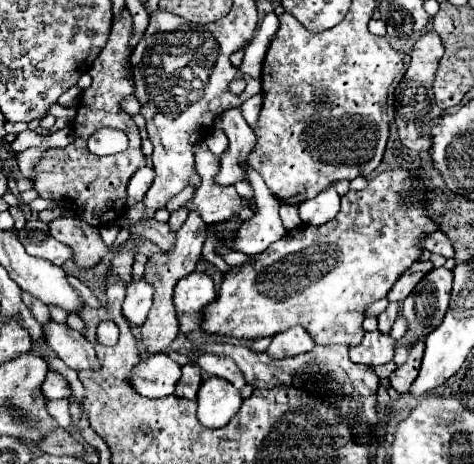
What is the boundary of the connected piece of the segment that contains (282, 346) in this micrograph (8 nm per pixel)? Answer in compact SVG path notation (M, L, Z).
M291 327L289 331L275 335L267 355L271 359L285 359L285 357L295 357L299 353L307 353L315 347L315 343L309 339L309 333L303 327Z

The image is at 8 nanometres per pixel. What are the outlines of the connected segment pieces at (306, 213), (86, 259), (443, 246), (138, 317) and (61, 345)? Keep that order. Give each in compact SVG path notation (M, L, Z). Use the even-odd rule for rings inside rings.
M333 187L321 191L321 195L299 205L299 217L307 225L323 225L339 213L339 195Z
M67 215L51 221L49 229L59 243L65 243L73 249L73 261L81 271L93 269L103 261L103 257L107 257L119 247L117 243L107 247L99 231L95 227L89 227L87 223L81 223L75 215Z
M435 231L431 235L427 235L423 241L421 241L421 247L431 251L431 253L437 253L437 255L443 255L443 257L453 257L453 245L449 243L449 239L441 233L441 231Z
M131 281L127 287L127 295L123 301L123 317L131 327L141 327L145 323L145 315L153 303L153 287L141 281Z
M51 319L45 325L45 339L47 339L49 347L55 351L55 355L67 367L71 367L75 371L99 367L99 359L95 355L93 345L79 331L73 331L71 327Z

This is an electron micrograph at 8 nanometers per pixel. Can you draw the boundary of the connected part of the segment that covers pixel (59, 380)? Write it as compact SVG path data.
M47 373L43 383L41 383L41 395L45 399L63 399L65 395L69 395L69 385L67 381L59 375L59 373Z

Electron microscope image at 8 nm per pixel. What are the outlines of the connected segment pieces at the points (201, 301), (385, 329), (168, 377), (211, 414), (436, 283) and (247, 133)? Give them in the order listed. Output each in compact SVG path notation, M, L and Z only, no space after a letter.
M193 271L185 279L181 279L175 287L173 305L177 309L179 319L179 333L189 335L191 331L199 329L201 325L201 311L207 303L217 297L213 279L203 271Z
M389 303L387 305L387 309L377 317L377 321L379 321L379 331L381 333L389 333L389 329L391 329L391 325L395 323L395 319L397 319L397 313L399 313L399 303Z
M165 353L147 357L143 355L137 367L133 367L129 381L137 387L137 393L149 399L173 395L175 385L181 377L181 367Z
M209 377L201 383L197 393L197 419L207 429L225 427L239 411L241 393L221 377Z
M445 267L433 269L403 301L401 313L409 323L407 333L401 337L401 343L405 347L413 347L417 341L423 341L441 325L449 307L451 283L453 271Z
M229 109L221 113L217 119L217 127L221 127L229 137L229 147L221 155L221 171L215 179L219 185L233 185L245 179L247 157L253 151L257 137L239 109Z

